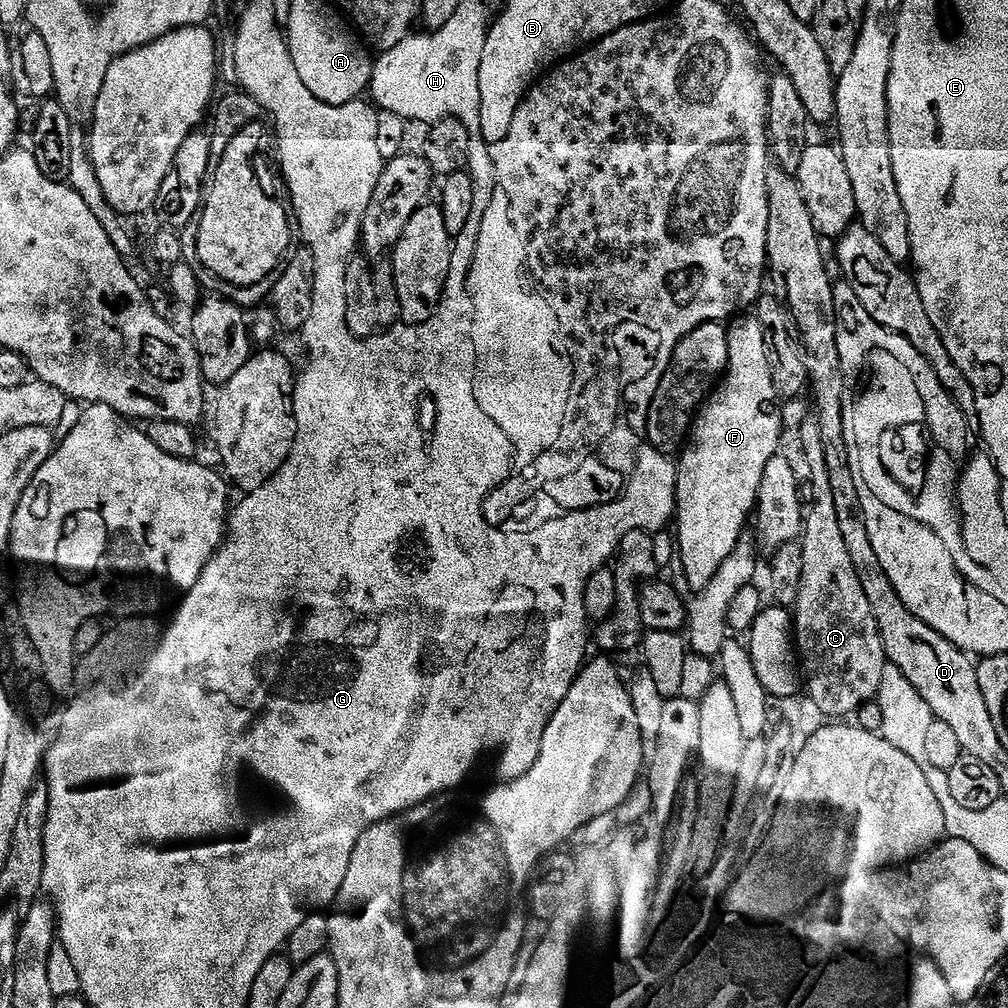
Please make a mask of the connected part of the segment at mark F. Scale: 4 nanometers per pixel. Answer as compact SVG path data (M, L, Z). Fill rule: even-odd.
M744 314L739 318L733 319L727 325L728 329L728 366L726 375L719 381L718 387L709 395L706 403L701 407L696 414L696 419L692 426L690 439L687 441L686 447L679 453L678 467L676 470L676 502L674 505L674 528L676 524L676 536L680 539L680 564L684 567L684 580L690 587L695 590L704 589L707 583L717 573L722 562L730 556L731 551L734 550L736 543L745 535L744 527L749 527L750 517L755 513L756 501L760 499L760 487L762 486L762 474L766 470L766 466L770 462L772 456L777 455L778 448L776 443L780 440L780 431L784 428L784 420L780 417L780 408L778 397L776 394L776 387L774 386L774 360L770 355L770 345L762 322L755 314Z

